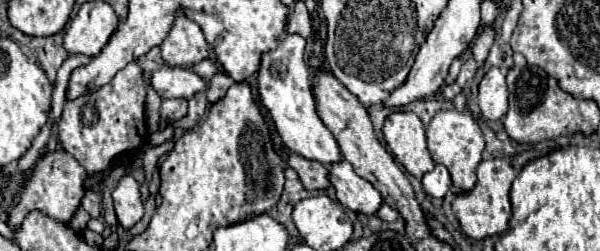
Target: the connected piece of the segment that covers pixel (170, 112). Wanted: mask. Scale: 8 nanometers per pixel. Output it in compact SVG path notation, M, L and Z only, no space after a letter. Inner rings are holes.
M164 99L162 101L162 117L164 119L170 119L170 121L178 121L186 115L188 111L188 101L186 99Z

